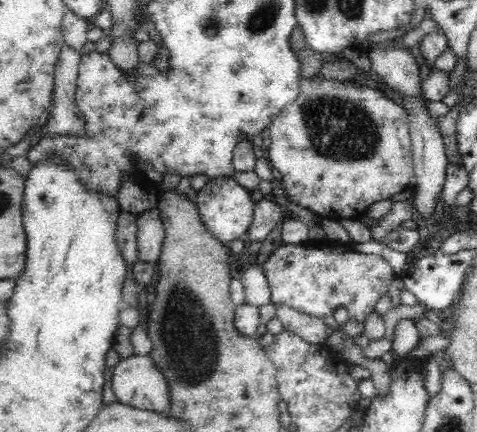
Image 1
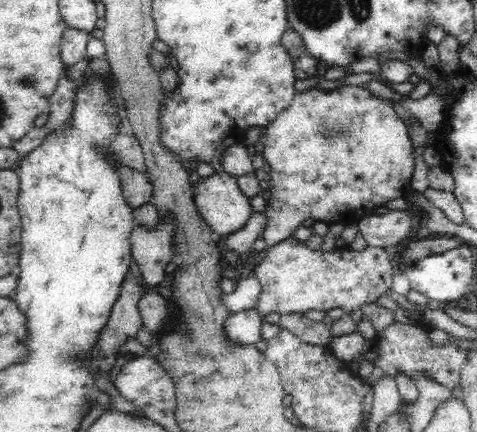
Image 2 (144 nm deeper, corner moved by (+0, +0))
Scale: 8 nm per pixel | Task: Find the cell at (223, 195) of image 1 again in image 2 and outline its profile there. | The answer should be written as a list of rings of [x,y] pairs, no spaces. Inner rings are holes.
[[[224,170],[200,178],[200,182],[194,184],[194,200],[206,224],[220,236],[234,234],[252,218],[250,198],[242,194],[238,178]]]

